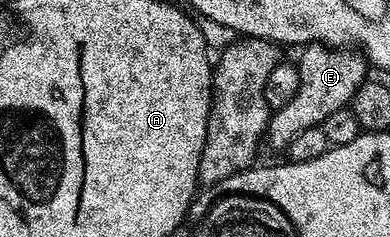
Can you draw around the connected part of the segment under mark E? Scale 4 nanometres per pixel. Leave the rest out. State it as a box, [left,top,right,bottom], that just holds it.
[267,44,367,149]

